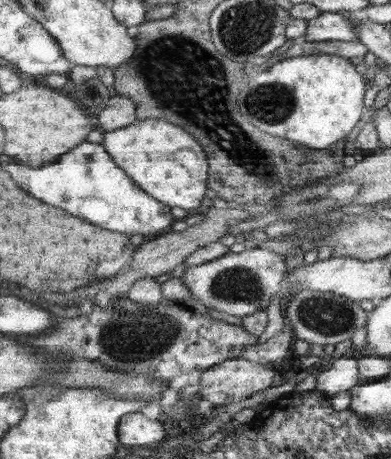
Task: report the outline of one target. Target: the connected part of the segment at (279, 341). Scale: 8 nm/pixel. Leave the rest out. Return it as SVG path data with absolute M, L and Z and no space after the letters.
M284 320L285 324L281 332L277 332L270 337L263 345L255 348L247 347L240 354L240 358L247 359L251 362L271 365L274 361L288 358L292 356L294 343L297 341L295 330L288 320Z

